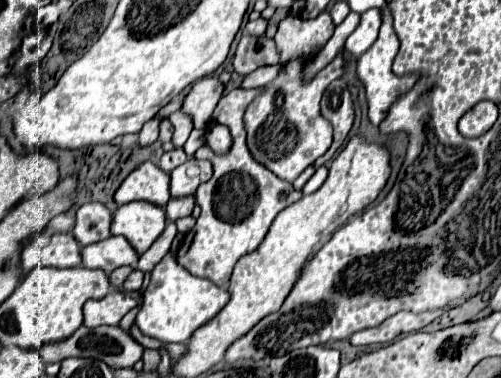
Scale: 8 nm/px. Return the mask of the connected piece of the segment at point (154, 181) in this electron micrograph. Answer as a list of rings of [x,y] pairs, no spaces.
[[[142,162],[134,168],[114,194],[116,204],[128,204],[134,200],[146,200],[158,206],[166,206],[170,200],[170,174],[160,170],[152,162]]]

